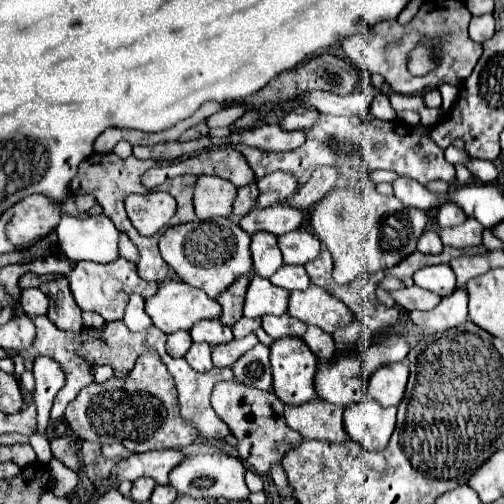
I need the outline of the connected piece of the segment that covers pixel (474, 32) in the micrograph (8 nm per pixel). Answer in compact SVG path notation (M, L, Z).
M483 14L483 16L473 16L469 24L469 36L473 42L485 42L495 34L495 18L493 14Z

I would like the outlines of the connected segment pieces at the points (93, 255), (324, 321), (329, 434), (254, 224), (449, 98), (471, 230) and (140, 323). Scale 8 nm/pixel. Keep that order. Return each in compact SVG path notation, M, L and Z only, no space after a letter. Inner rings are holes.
M63 214L61 222L57 226L57 236L59 236L59 244L65 252L65 256L71 262L89 260L89 262L97 262L97 264L111 264L113 260L119 258L119 230L115 230L115 226L111 224L109 218L79 220L79 218L69 218Z
M309 286L307 290L291 292L289 314L307 326L317 326L327 334L345 328L353 322L353 312L323 288Z
M311 400L301 406L285 406L287 426L297 430L303 440L347 442L349 434L343 428L343 408L325 400Z
M275 204L269 208L253 208L241 218L239 226L251 236L261 230L271 232L273 236L283 236L291 230L297 230L301 226L301 220L303 214L297 208L291 208L287 204Z
M443 84L443 86L439 86L439 90L441 90L441 96L443 96L443 110L445 112L449 112L449 108L453 108L453 104L455 104L455 100L457 100L457 94L459 94L459 88L457 86L453 86L453 84Z
M469 218L465 224L455 226L455 228L441 228L441 226L433 226L433 228L439 232L443 244L445 246L453 246L453 248L479 246L481 240L483 240L481 238L483 226L477 220L473 220L473 218Z
M139 294L131 296L123 322L131 332L143 332L151 326L151 318L145 314L145 300Z

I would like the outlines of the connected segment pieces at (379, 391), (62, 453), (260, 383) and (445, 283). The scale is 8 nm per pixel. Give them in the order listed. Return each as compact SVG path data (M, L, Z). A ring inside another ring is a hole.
M405 362L385 364L371 374L369 396L385 408L397 406L401 404L401 396L405 394L407 378L409 378L409 366Z
M49 436L49 444L53 448L53 456L63 462L67 468L71 468L73 472L81 474L81 462L77 458L77 448L75 448L75 438L71 436Z
M257 344L247 354L243 354L233 366L235 380L249 384L259 390L271 390L271 364L269 364L269 348Z
M439 264L439 266L427 266L421 268L413 274L413 280L417 286L431 290L439 296L447 296L455 290L455 274L449 264Z

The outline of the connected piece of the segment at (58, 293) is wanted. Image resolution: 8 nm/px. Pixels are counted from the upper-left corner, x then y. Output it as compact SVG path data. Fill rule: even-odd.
M61 276L59 280L51 280L51 282L43 282L41 292L47 294L49 298L49 312L47 318L63 330L73 330L73 332L81 332L83 326L83 318L81 318L81 308L75 304L67 278Z

